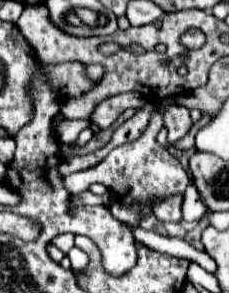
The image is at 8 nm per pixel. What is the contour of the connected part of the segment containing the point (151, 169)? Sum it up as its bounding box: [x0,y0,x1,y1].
[64,97,190,215]

